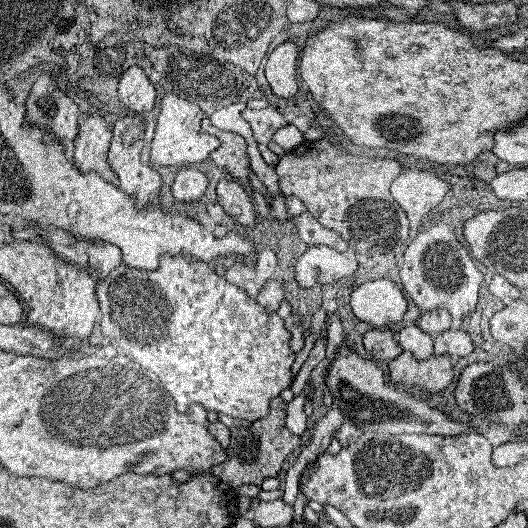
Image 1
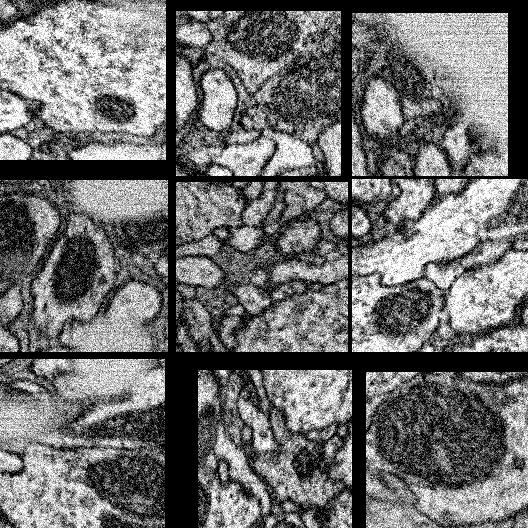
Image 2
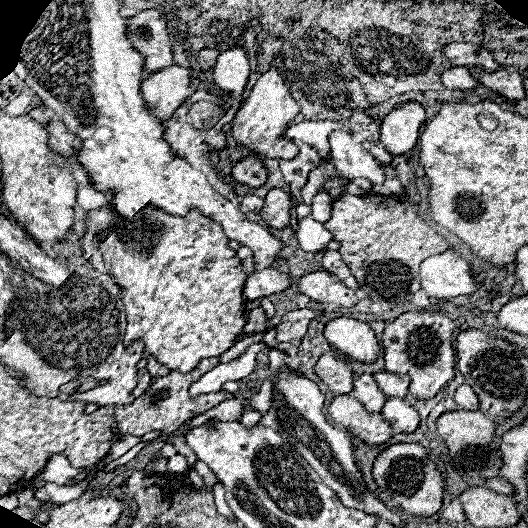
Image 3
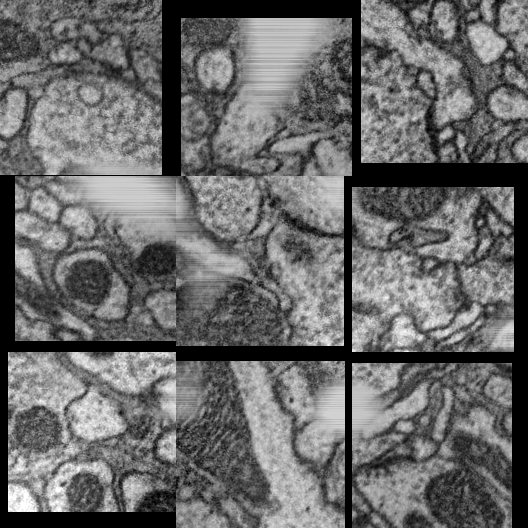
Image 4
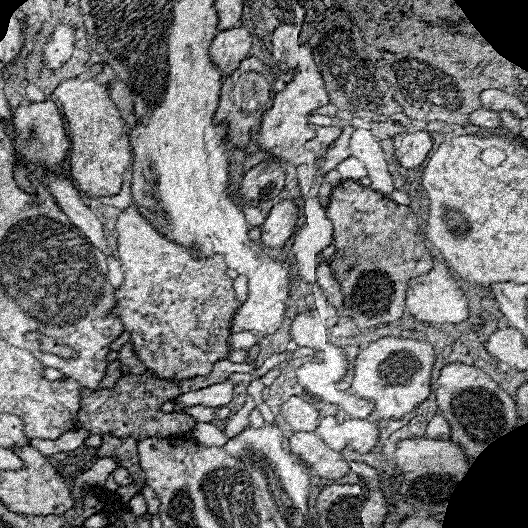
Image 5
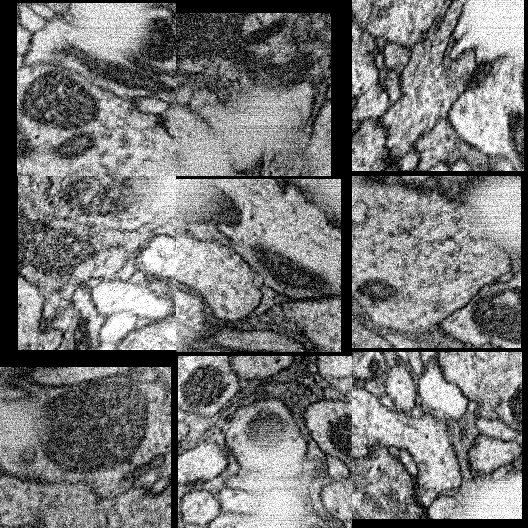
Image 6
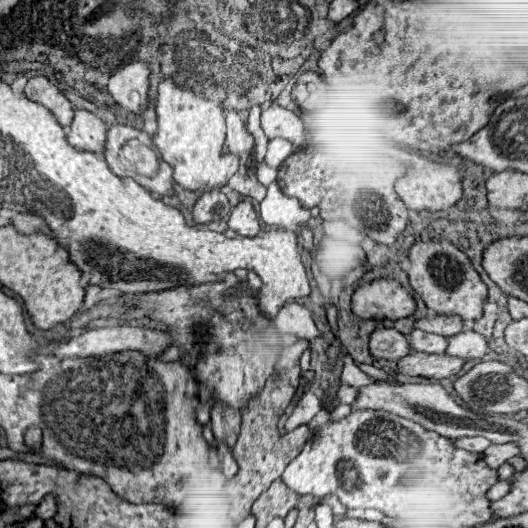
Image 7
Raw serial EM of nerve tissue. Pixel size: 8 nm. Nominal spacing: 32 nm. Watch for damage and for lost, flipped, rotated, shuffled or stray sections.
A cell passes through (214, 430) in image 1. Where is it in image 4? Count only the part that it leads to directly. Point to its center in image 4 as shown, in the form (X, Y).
(486, 242)

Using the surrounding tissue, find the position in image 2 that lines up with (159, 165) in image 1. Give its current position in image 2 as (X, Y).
(383, 201)

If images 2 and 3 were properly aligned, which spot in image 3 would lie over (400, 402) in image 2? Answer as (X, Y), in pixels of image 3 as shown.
(113, 312)

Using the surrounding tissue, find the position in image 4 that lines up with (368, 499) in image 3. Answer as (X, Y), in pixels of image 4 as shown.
(52, 307)

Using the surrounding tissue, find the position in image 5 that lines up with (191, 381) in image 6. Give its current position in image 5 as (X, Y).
(369, 279)

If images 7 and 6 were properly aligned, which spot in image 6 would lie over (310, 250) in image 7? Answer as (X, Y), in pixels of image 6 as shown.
(467, 445)

